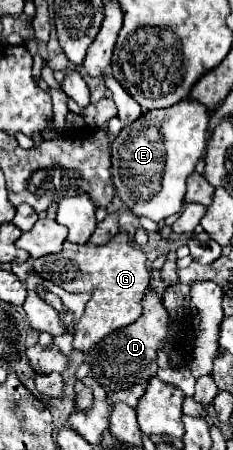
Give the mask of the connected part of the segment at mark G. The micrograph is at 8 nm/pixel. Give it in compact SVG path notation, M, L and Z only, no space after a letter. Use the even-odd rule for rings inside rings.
M117 233L113 241L95 247L95 245L75 245L65 241L63 249L55 255L45 255L33 261L33 271L63 287L69 293L89 293L91 299L85 307L85 313L79 325L73 331L73 347L79 351L91 349L105 335L131 325L141 315L141 299L149 289L151 273L147 267L145 253L129 243L125 233Z

